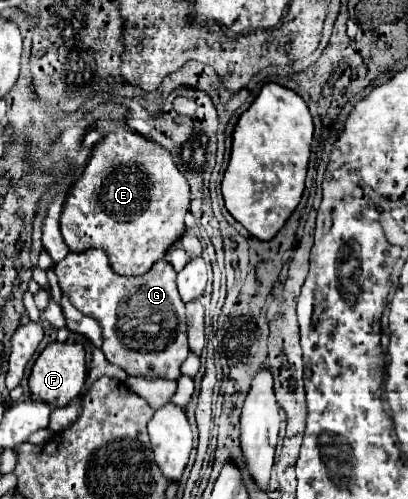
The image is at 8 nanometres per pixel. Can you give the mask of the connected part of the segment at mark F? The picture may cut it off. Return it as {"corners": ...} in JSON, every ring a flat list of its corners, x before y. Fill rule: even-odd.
{"corners":[[51,342,45,346,45,350,39,354,31,368,29,376,29,390,35,400,41,400,49,406,63,408,71,400,75,400,85,384,87,378,87,362,85,362,85,348,81,344,67,344,67,342]]}

